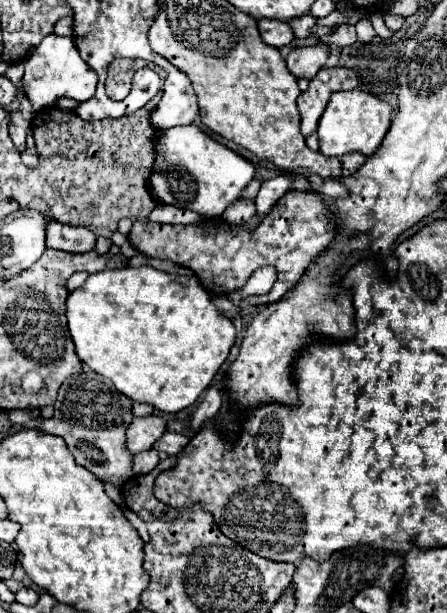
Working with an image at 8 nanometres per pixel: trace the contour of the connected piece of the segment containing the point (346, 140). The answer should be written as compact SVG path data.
M360 88L350 92L334 92L318 126L320 152L324 156L336 156L336 158L342 158L348 152L360 152L364 156L370 156L384 140L390 122L392 122L392 108L388 102L378 100L376 96Z

